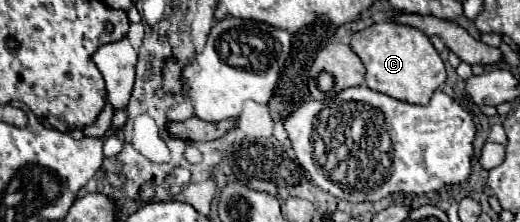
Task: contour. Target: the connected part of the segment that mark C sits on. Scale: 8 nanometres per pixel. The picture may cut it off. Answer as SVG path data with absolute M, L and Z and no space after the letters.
M395 21L373 23L371 27L355 33L349 47L359 55L367 69L365 85L397 101L405 101L409 105L427 105L433 91L445 83L445 65L429 37L417 27Z

